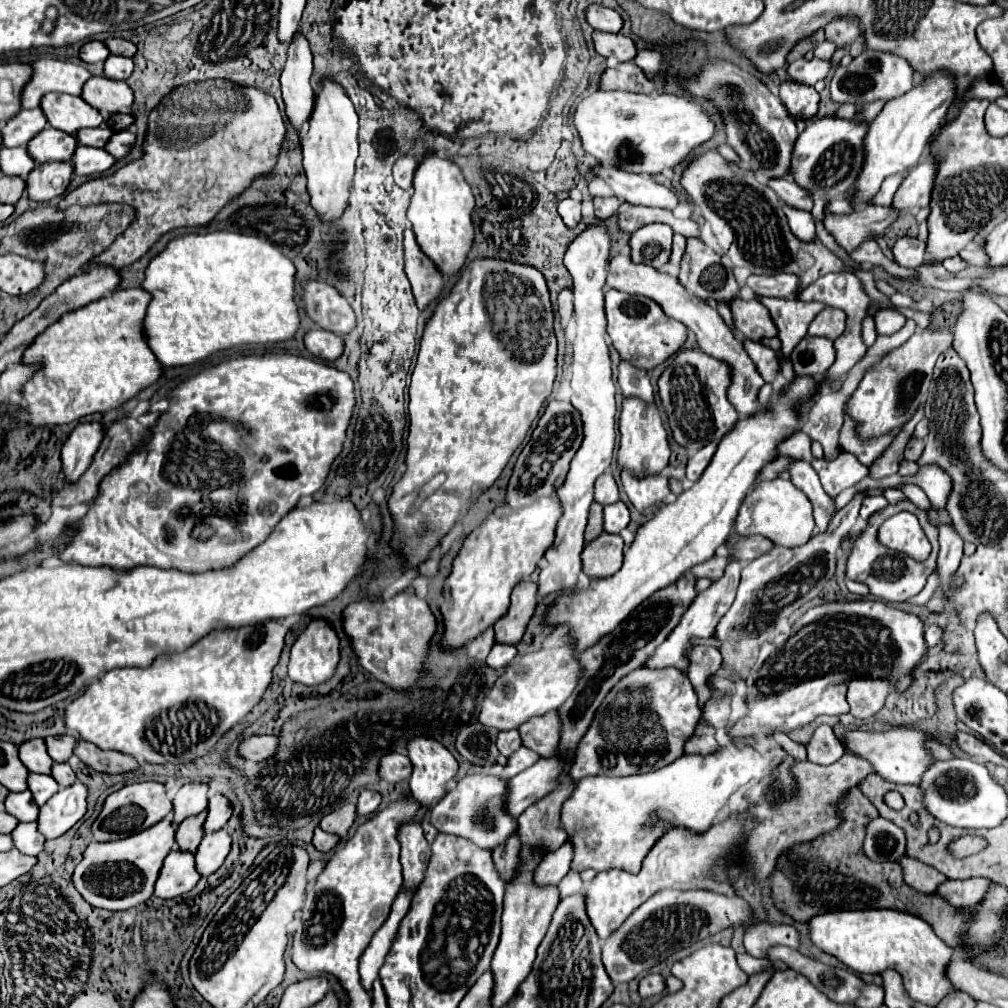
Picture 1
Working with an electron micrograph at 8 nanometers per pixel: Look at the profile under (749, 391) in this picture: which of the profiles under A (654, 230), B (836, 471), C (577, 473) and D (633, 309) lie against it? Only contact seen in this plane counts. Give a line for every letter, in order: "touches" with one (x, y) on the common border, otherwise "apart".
A: touches (642, 263)
B: apart
C: touches (606, 272)
D: touches (655, 302)

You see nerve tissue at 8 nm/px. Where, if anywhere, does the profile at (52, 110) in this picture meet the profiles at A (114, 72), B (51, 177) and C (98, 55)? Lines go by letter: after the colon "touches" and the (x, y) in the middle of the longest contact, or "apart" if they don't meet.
A: apart
B: apart
C: apart

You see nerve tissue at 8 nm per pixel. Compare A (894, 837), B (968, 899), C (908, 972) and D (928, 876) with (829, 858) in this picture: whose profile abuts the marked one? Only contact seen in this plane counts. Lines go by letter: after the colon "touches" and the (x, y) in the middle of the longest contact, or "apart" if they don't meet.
A: touches (863, 849)
B: touches (947, 901)
C: touches (897, 910)
D: touches (911, 885)

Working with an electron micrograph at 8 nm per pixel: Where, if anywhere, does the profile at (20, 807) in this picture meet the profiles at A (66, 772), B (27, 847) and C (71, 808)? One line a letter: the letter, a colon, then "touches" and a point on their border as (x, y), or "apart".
A: apart
B: touches (27, 821)
C: touches (38, 813)

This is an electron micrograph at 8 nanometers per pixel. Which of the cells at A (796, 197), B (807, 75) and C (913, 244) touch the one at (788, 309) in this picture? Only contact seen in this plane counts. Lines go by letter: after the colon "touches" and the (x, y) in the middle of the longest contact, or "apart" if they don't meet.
A: apart
B: apart
C: apart

